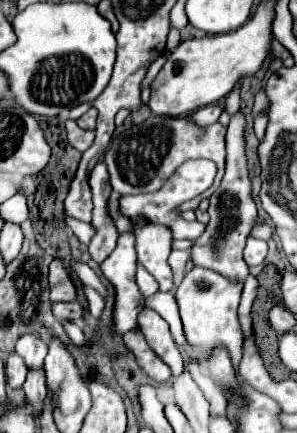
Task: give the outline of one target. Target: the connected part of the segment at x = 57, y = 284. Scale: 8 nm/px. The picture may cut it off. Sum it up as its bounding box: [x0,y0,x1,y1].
[48,258,76,302]

